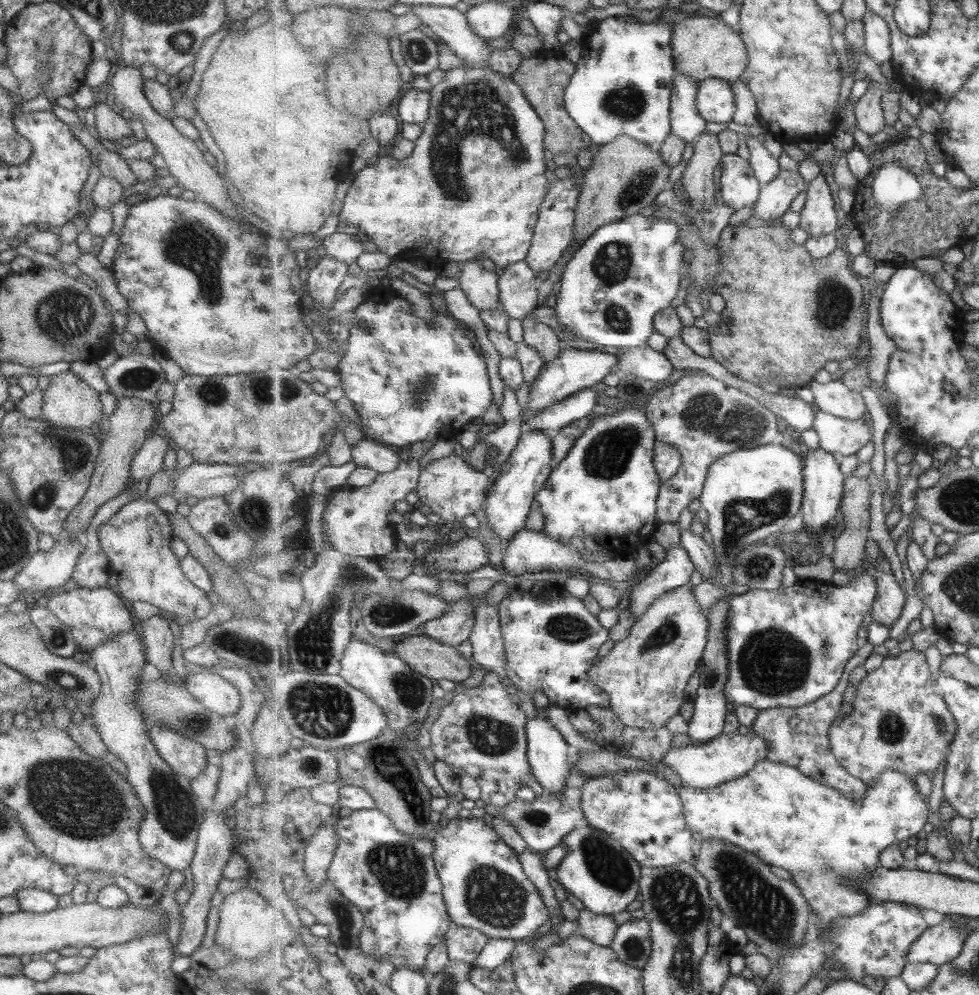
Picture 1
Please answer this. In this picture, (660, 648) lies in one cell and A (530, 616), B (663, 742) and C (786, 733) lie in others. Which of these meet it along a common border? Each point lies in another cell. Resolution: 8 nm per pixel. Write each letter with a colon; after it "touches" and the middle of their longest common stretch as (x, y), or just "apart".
A: touches (600, 686)
B: touches (633, 726)
C: apart

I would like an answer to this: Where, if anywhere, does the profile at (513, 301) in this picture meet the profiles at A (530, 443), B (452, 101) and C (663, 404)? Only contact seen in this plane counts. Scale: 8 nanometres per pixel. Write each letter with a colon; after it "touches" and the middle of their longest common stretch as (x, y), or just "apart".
A: apart
B: touches (514, 263)
C: apart

